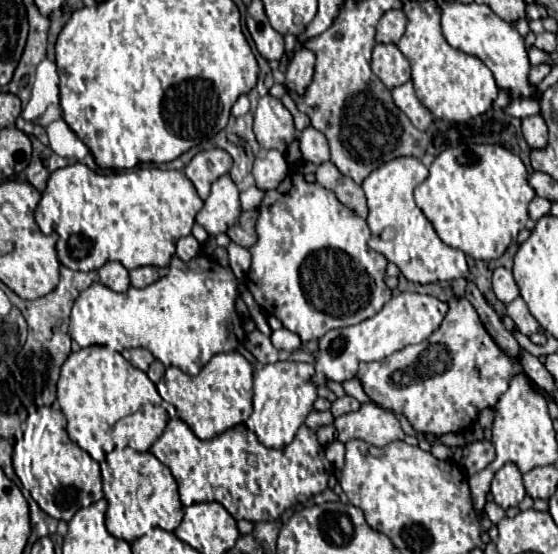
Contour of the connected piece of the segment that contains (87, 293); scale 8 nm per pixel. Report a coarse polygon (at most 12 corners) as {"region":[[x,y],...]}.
{"region":[[207,253],[115,293],[87,287],[79,347],[143,347],[197,375],[235,351],[239,283]]}

